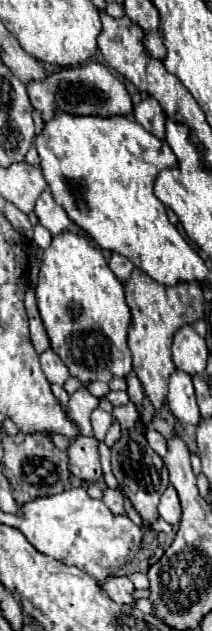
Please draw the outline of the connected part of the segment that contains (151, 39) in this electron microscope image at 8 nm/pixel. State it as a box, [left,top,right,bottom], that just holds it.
[144,33,166,61]

